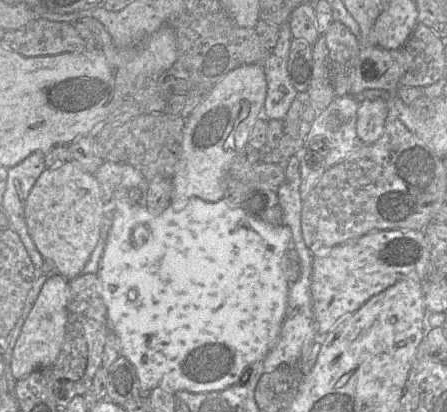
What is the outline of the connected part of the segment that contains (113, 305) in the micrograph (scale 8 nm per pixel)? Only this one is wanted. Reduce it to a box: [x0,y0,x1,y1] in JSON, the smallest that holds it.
[97,190,318,394]

